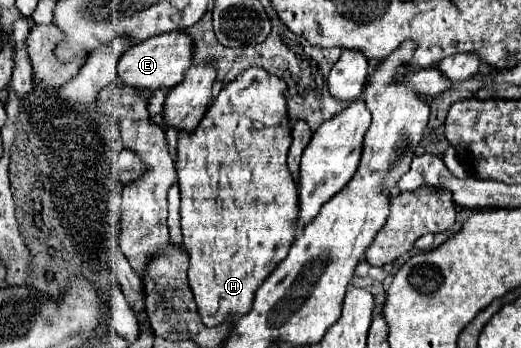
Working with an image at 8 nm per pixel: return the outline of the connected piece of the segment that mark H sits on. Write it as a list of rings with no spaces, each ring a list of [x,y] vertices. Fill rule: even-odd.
[[[251,65],[247,71],[239,73],[233,81],[229,81],[217,97],[213,97],[211,107],[207,107],[207,115],[203,115],[199,127],[195,131],[179,131],[177,135],[177,155],[175,155],[175,167],[179,177],[179,191],[181,191],[181,231],[183,231],[183,245],[189,253],[189,287],[195,295],[195,303],[199,309],[199,315],[205,325],[213,327],[223,323],[227,317],[239,317],[245,315],[251,305],[257,287],[263,283],[263,279],[287,257],[287,251],[295,239],[295,215],[299,211],[297,207],[297,185],[295,179],[287,167],[287,151],[291,145],[291,121],[287,119],[287,83],[279,79],[277,75],[267,73],[263,67]]]

